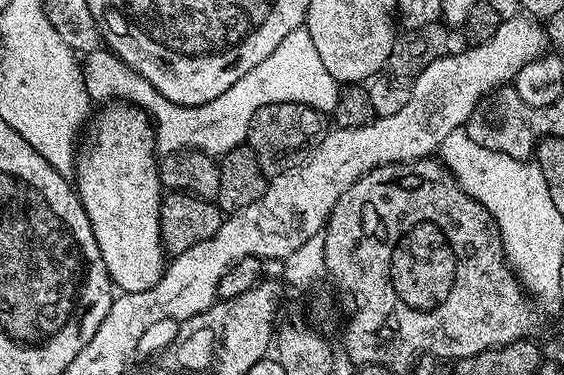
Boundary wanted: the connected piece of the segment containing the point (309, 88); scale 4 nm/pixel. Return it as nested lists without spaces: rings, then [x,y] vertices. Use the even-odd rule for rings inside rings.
[[[304,26],[290,30],[290,34],[278,42],[278,47],[269,56],[262,58],[254,70],[242,74],[242,78],[238,78],[238,82],[234,82],[226,94],[218,94],[218,98],[198,106],[170,102],[158,94],[158,90],[154,90],[146,78],[132,71],[126,62],[119,60],[107,47],[101,46],[87,53],[82,65],[86,90],[92,102],[127,102],[148,113],[154,125],[156,151],[160,154],[195,150],[219,158],[245,143],[250,118],[254,118],[262,106],[294,102],[331,114],[342,87],[340,81],[330,74],[330,70],[326,70],[318,50],[314,50],[314,38],[310,38]]]

